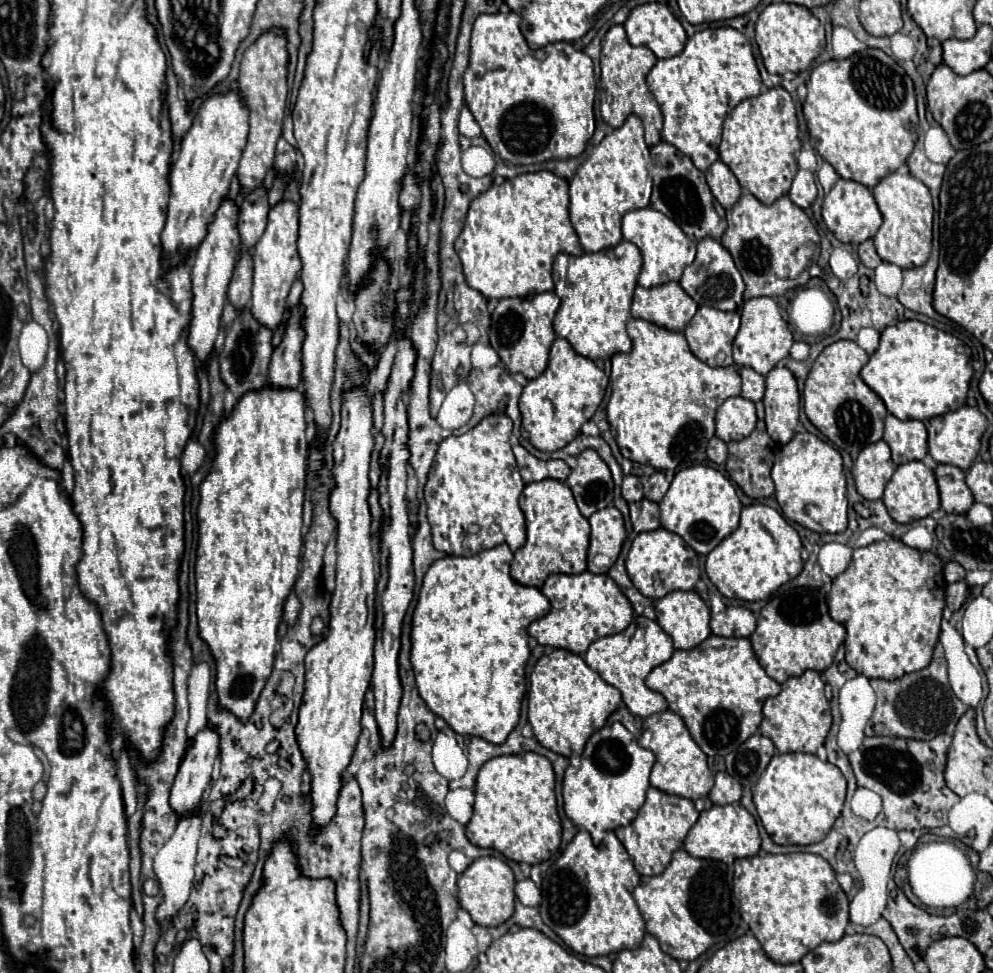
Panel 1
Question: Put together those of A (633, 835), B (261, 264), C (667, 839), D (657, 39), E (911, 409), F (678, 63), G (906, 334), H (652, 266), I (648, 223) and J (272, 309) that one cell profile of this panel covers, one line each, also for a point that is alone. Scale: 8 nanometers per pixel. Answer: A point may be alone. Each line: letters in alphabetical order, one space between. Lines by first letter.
A C
B J
D
E G
F
H I

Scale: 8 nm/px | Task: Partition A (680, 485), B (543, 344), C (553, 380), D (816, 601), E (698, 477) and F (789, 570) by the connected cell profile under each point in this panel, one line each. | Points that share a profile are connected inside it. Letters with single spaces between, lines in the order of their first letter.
A E
B
C
D
F

